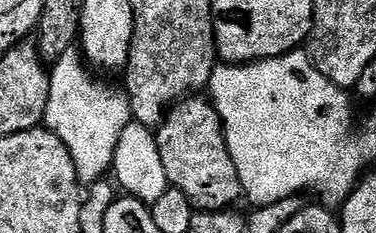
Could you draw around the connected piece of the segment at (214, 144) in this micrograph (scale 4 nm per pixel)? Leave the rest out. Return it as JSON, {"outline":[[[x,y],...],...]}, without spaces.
{"outline":[[[192,94],[186,100],[171,105],[157,129],[157,139],[168,185],[181,190],[196,210],[221,212],[238,205],[235,203],[243,196],[241,178],[237,178],[237,170],[225,142],[223,123],[210,99]]]}

